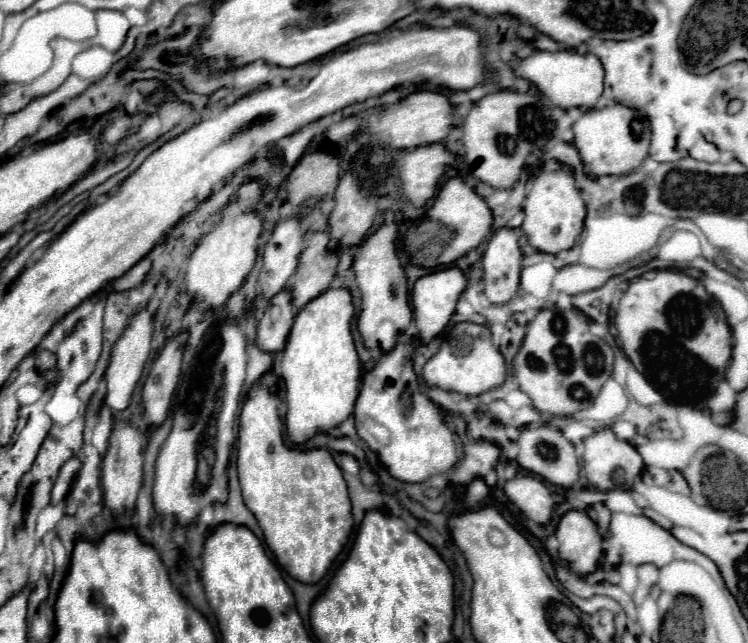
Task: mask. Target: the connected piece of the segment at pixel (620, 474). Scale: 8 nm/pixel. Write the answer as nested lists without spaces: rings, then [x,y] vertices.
[[[610,428],[598,430],[584,440],[582,462],[584,462],[588,482],[592,486],[596,486],[598,490],[614,490],[614,488],[630,490],[634,480],[642,474],[642,468],[644,468],[644,462],[642,462],[642,456],[638,454],[638,450],[634,446],[630,446],[628,442],[618,440]]]

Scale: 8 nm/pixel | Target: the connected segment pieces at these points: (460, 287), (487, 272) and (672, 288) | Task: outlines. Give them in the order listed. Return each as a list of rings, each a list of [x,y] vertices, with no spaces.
[[[456,266],[432,272],[432,274],[422,276],[422,278],[416,280],[416,284],[412,288],[412,306],[414,306],[414,316],[416,316],[420,336],[422,336],[422,340],[426,344],[446,328],[446,324],[450,322],[450,318],[452,318],[452,314],[456,310],[458,298],[462,296],[464,288],[466,288],[466,276]]]
[[[510,228],[496,230],[484,252],[482,266],[486,298],[494,304],[504,304],[512,300],[520,290],[520,268],[522,268],[518,232]]]
[[[675,269],[653,270],[640,278],[634,278],[620,298],[614,324],[622,342],[622,350],[626,352],[634,368],[642,376],[646,376],[646,380],[662,394],[668,404],[708,408],[706,402],[714,396],[718,384],[726,374],[732,352],[732,328],[722,306],[714,296],[706,292],[702,282]]]

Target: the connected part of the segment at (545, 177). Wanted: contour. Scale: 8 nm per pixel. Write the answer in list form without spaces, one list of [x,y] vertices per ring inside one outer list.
[[[540,172],[534,180],[534,186],[524,202],[524,224],[522,230],[526,232],[526,238],[532,248],[546,252],[546,254],[558,254],[562,250],[570,250],[576,244],[576,238],[582,232],[584,218],[586,218],[586,206],[580,196],[580,190],[574,184],[574,178],[570,172]]]

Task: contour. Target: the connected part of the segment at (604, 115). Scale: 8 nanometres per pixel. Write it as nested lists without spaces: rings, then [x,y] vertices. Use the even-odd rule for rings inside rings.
[[[620,104],[590,110],[574,124],[574,132],[576,132],[574,144],[582,156],[586,172],[592,176],[610,176],[610,174],[618,176],[634,172],[642,166],[644,158],[648,156],[650,146],[648,120],[636,110],[630,110]]]

